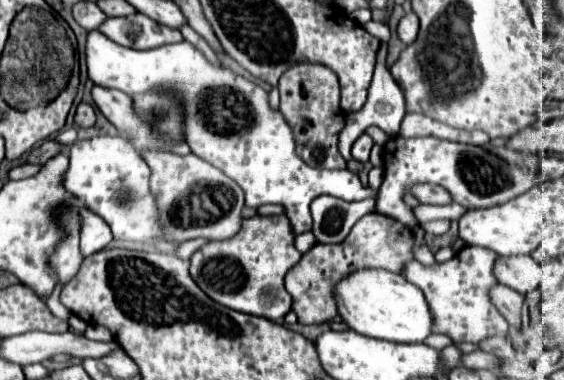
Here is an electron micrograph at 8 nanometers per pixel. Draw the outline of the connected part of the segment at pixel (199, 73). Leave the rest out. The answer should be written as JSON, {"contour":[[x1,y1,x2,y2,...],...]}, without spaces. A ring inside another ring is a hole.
{"contour":[[88,32,86,38,86,66,88,66,88,78,94,84,122,90,130,96,148,92,152,88,164,88,174,90,176,96,182,100,184,108,184,126,186,126,186,142,190,150,204,158,206,162,220,168,226,176,230,176,246,194,246,204,252,208,258,208,262,204,278,204,284,208,294,234,308,232,312,228,312,216,310,216,310,202,322,194,338,196,342,200,354,202,364,198,376,198,376,190,366,188,360,184,358,176,350,170,318,170,304,164,296,152,294,152,294,136,292,128,284,120,284,116,278,110,272,110,268,106,268,92,260,86,252,84,250,80,234,74,228,68,216,68,212,66,192,44,186,40,180,44,168,44,160,46,156,50,132,50,114,44,110,38,106,38,102,32]]}

